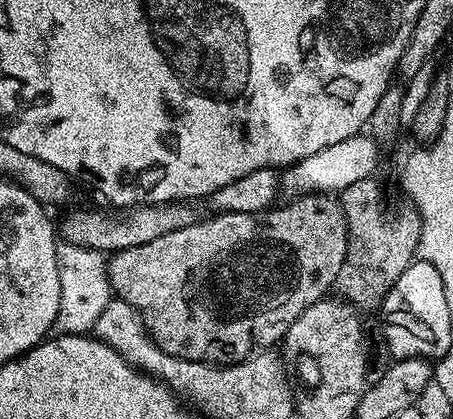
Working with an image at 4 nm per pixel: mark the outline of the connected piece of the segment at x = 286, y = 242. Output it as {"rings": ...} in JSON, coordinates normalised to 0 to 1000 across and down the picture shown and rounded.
{"rings":[[[667,463],[636,477],[629,492],[552,506],[470,508],[470,520],[444,518],[411,544],[393,544],[393,554],[366,554],[366,563],[349,563],[349,573],[331,573],[331,582],[305,582],[305,592],[278,592],[254,599],[236,618],[238,666],[247,680],[247,699],[269,714],[318,757],[318,780],[327,797],[366,840],[395,854],[430,864],[466,864],[470,869],[510,869],[532,864],[567,831],[600,831],[625,809],[629,792],[693,726],[717,709],[740,685],[742,661],[764,621],[768,599],[768,527],[759,499],[751,494],[748,470],[728,463]]]}

